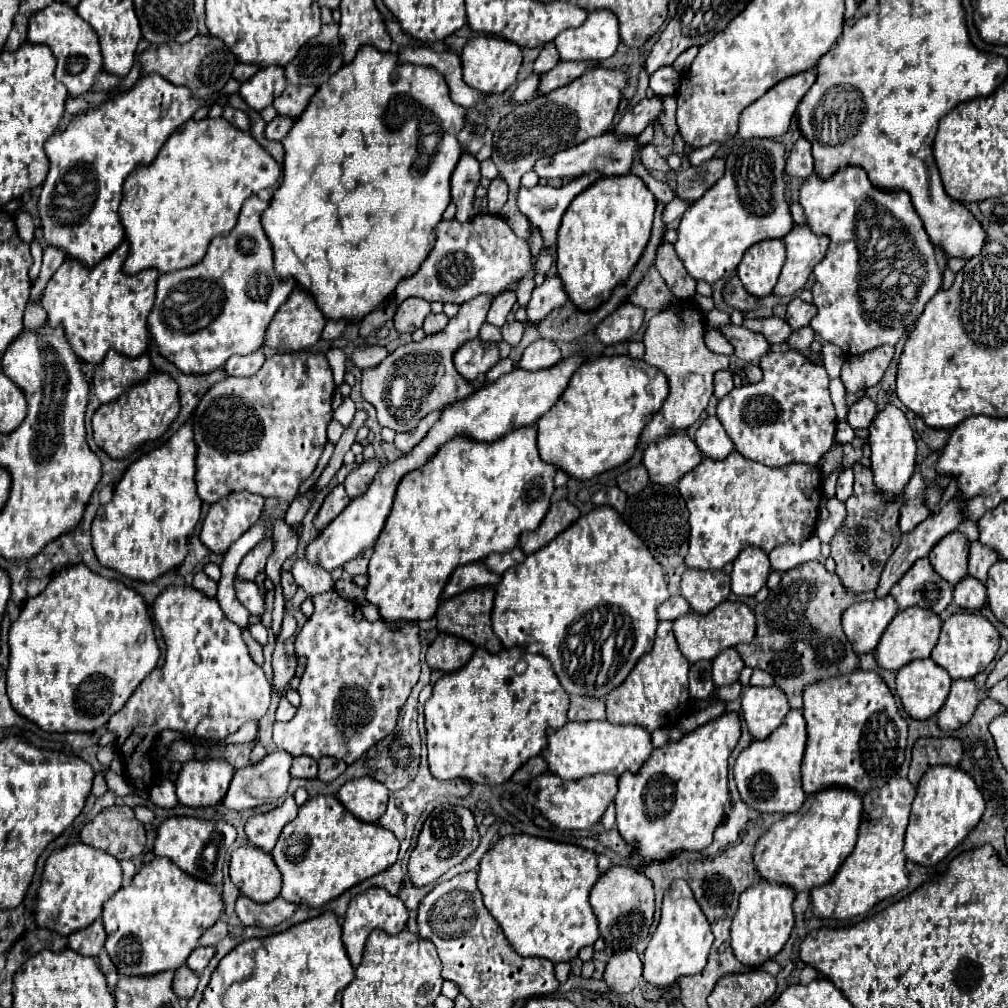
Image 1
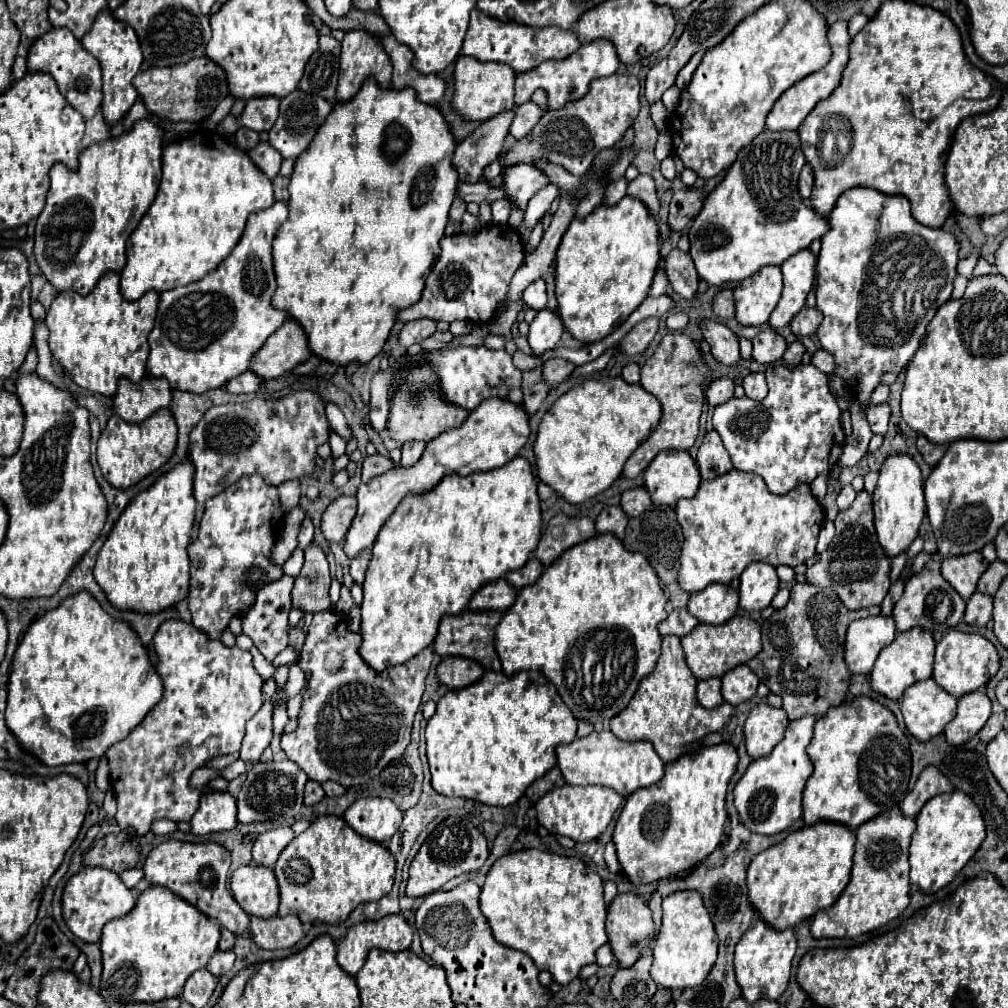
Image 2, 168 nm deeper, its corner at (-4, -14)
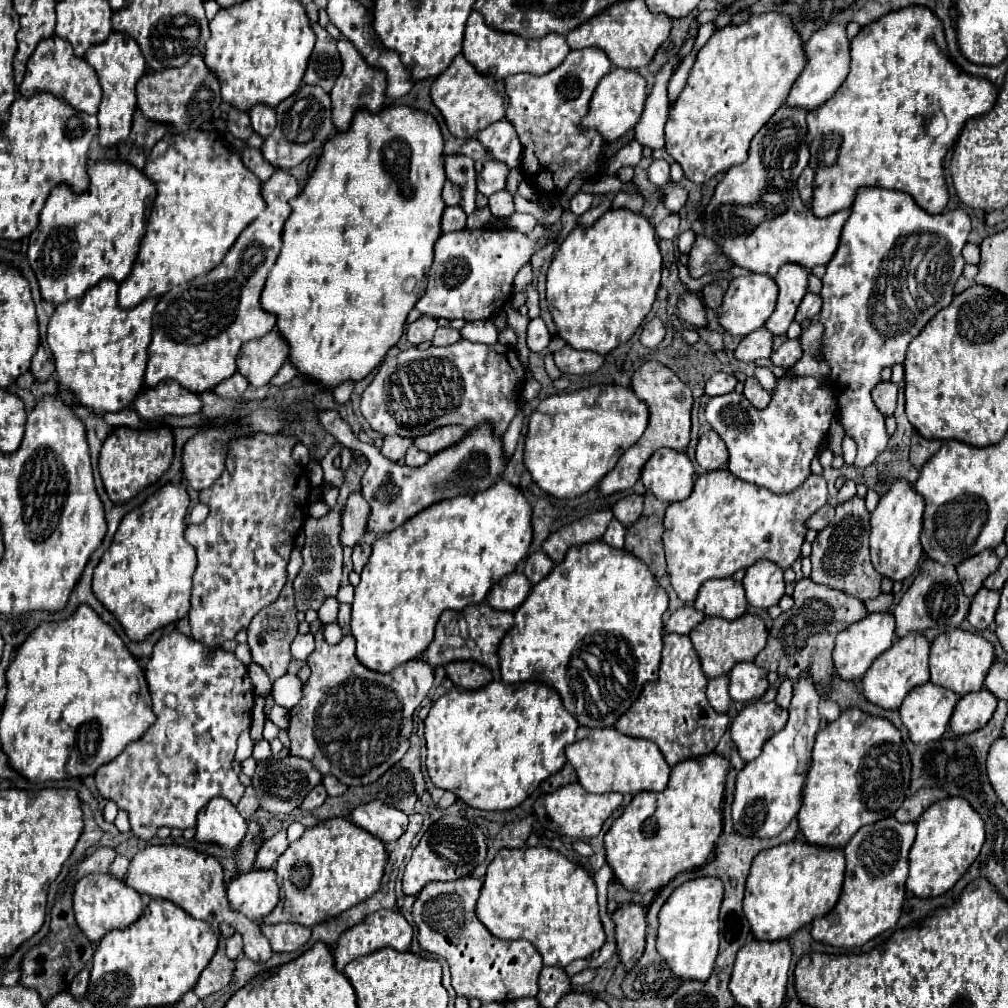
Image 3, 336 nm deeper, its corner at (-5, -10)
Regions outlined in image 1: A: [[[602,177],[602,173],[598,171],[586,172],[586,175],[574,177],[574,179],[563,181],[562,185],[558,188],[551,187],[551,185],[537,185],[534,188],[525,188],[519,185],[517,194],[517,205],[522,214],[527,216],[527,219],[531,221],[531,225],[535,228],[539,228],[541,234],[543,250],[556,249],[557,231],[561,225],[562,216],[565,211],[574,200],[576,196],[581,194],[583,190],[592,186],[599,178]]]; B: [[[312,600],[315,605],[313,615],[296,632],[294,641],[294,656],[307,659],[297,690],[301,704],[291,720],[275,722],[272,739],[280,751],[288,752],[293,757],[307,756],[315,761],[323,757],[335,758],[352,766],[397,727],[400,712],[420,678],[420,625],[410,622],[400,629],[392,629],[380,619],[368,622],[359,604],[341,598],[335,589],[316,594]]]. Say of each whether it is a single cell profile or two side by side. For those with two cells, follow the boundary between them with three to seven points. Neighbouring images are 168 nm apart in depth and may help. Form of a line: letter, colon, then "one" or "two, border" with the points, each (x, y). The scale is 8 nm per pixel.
A: one
B: one

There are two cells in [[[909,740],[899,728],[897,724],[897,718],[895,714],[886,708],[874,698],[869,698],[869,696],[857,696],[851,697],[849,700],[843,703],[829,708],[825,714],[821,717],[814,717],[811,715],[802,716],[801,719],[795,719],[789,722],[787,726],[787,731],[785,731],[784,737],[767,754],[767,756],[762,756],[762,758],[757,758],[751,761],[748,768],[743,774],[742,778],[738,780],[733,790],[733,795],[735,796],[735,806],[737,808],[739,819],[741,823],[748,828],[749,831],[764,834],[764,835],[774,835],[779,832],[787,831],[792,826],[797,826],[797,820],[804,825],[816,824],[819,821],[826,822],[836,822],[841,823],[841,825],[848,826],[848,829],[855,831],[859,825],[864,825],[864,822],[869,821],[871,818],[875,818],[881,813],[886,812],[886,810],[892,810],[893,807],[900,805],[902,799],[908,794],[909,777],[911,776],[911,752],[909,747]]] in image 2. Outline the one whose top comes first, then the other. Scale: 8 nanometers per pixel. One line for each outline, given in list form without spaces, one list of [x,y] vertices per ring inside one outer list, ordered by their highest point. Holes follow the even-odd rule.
[[[869,696],[851,697],[843,703],[829,708],[821,717],[816,717],[814,734],[808,746],[813,773],[803,793],[802,824],[816,824],[819,821],[836,822],[855,831],[859,825],[875,818],[886,810],[900,805],[908,794],[911,776],[911,752],[909,740],[899,728],[895,714]]]
[[[808,715],[789,722],[784,737],[762,758],[751,761],[733,790],[735,806],[741,823],[749,831],[774,835],[797,826],[803,817],[803,793],[809,775],[813,773],[808,746],[814,734],[816,717]]]

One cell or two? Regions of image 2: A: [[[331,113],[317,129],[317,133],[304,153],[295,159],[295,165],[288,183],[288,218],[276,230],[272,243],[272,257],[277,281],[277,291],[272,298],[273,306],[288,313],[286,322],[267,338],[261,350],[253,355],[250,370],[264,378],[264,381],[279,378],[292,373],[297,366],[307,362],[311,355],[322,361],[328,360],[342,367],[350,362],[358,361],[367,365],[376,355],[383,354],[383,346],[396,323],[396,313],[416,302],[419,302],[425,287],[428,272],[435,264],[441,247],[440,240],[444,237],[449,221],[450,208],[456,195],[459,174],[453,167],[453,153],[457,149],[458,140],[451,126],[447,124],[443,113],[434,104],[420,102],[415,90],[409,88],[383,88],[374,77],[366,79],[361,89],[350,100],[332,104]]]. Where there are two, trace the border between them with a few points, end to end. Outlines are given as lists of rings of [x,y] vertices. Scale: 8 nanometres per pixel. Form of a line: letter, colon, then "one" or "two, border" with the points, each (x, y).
A: two, border (289, 316), (304, 330), (312, 354)

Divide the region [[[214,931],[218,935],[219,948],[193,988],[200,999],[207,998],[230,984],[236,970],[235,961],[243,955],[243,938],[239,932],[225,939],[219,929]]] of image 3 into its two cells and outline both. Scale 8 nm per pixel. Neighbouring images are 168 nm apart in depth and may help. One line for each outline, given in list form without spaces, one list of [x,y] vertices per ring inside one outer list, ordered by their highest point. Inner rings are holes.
[[[219,929],[214,931],[218,935],[219,948],[208,966],[201,972],[198,983],[193,988],[193,991],[200,999],[207,998],[214,992],[218,992],[218,990],[228,986],[236,970],[235,960],[226,955],[225,937],[220,934]]]
[[[239,932],[233,934],[228,939],[225,939],[226,955],[235,961],[240,955],[243,955],[243,938]]]

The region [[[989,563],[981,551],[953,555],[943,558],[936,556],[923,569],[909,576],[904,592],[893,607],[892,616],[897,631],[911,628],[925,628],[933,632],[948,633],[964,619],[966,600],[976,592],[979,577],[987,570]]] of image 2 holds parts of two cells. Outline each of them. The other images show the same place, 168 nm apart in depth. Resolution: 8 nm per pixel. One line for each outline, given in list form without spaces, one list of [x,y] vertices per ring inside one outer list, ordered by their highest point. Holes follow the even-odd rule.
[[[981,551],[948,556],[940,561],[941,575],[965,601],[976,592],[979,577],[988,566]]]
[[[936,556],[915,575],[909,576],[904,592],[895,603],[892,611],[897,631],[905,632],[918,627],[930,630],[932,633],[948,633],[964,619],[966,601],[941,575],[940,561],[940,557]]]

